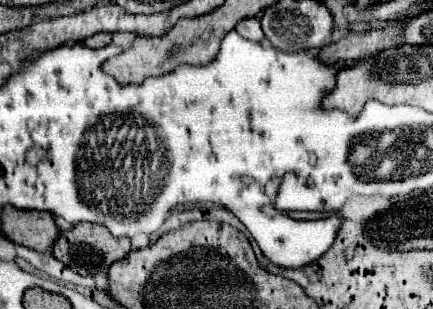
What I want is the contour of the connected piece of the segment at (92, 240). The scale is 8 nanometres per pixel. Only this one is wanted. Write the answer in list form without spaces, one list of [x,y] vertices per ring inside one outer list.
[[[76,223],[72,227],[72,231],[62,231],[52,247],[52,255],[60,263],[64,263],[66,267],[70,267],[72,271],[76,271],[80,275],[94,275],[94,273],[106,275],[108,267],[114,261],[124,259],[128,253],[130,253],[130,241],[126,237],[116,239],[110,235],[110,231],[106,227],[90,225],[90,223]]]

